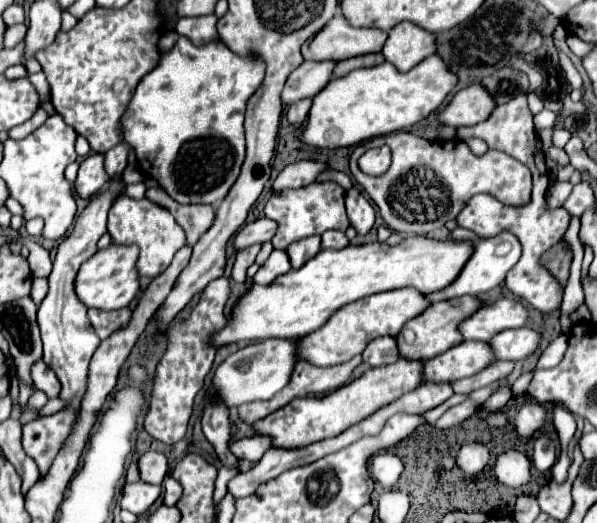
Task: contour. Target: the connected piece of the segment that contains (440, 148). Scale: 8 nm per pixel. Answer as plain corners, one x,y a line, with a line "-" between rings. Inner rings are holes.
407,131
375,137
361,143
351,155
351,173
379,207
379,213
387,227
399,233
425,235
433,229
443,227
449,219
455,219
459,215
467,199
475,193
489,193
497,201
511,207
523,207
531,199
529,169
507,153
487,151
485,155
477,157
471,153
465,141
427,141
-
383,143
391,147
391,167
379,177
365,175
359,169
357,159
369,147
381,147

